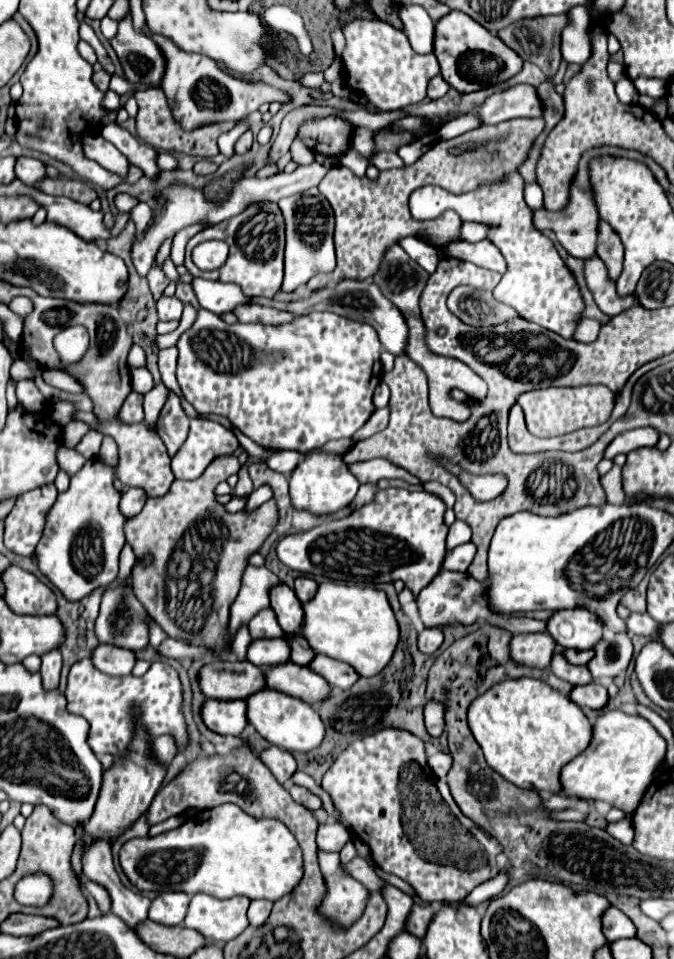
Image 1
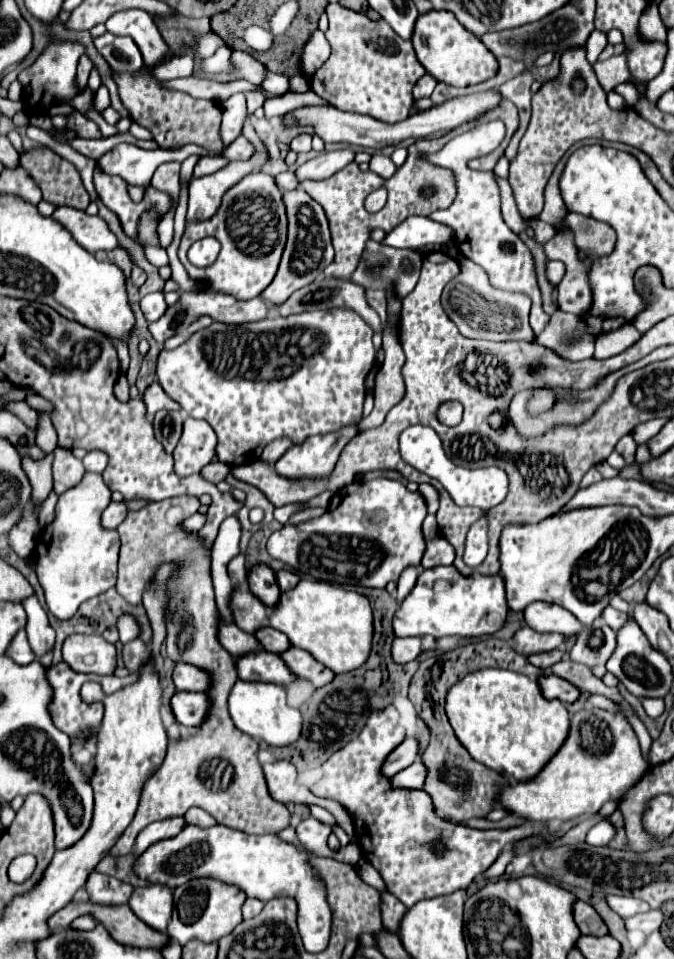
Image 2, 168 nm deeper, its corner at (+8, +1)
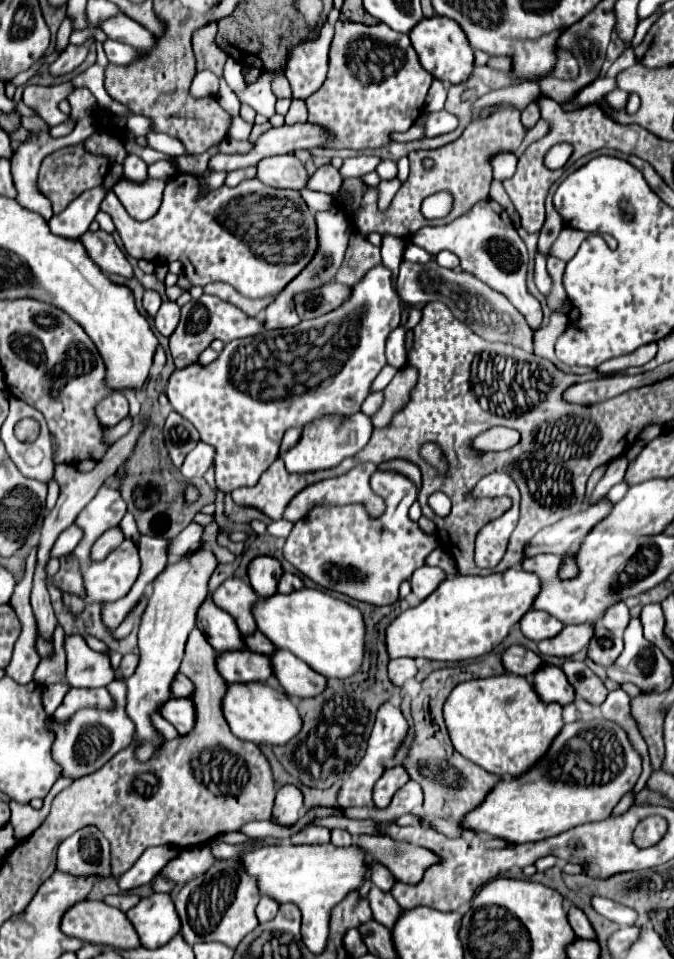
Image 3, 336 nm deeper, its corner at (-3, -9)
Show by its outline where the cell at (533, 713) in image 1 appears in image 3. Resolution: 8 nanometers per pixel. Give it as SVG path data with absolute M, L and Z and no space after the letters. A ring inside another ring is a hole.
M515 674L469 680L469 682L455 686L443 704L443 718L445 718L445 726L447 726L447 732L449 732L449 738L455 750L459 750L459 754L465 756L467 760L475 762L477 766L501 778L521 776L523 768L529 768L531 764L535 764L535 760L539 760L539 756L543 756L543 752L547 752L547 748L551 746L551 740L559 734L559 728L563 726L561 706L555 702L545 704L537 696L529 680L523 676L515 676Z

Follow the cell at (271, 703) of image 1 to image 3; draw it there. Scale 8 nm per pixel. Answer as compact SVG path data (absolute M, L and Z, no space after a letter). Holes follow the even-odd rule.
M263 682L227 684L227 692L223 696L223 716L225 716L231 732L237 738L249 740L249 742L285 744L301 728L297 708L291 704L287 694L269 684L263 684Z

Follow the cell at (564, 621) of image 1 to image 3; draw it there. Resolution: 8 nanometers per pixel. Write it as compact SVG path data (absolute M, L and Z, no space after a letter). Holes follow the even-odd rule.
M531 610L527 612L527 616L523 616L521 628L529 640L541 642L541 640L557 636L563 630L563 624L543 610Z

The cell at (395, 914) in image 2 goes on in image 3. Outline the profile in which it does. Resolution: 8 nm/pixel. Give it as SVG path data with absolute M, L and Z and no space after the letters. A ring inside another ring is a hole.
M371 886L371 890L369 890L369 906L371 906L373 918L379 924L385 924L387 928L393 928L395 920L399 918L401 908L399 908L399 904L395 902L395 898L389 892L383 892L383 890Z

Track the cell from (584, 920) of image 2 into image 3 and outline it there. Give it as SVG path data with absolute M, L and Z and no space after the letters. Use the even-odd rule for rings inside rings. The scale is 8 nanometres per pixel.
M569 906L567 910L567 920L575 932L577 938L593 938L595 940L595 932L591 932L591 924L587 920L587 916L577 908L577 906Z

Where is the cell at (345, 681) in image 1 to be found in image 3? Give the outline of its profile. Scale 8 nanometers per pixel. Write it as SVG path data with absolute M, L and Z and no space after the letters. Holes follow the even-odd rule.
M275 650L269 656L269 660L271 660L273 676L279 680L287 696L307 698L307 696L317 696L319 692L323 692L327 678L311 670L297 656L291 656L291 652Z

